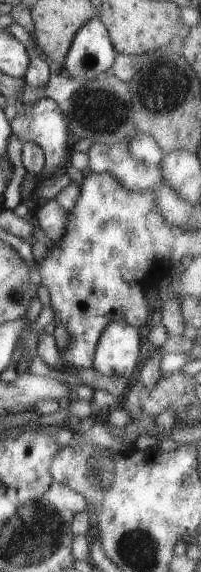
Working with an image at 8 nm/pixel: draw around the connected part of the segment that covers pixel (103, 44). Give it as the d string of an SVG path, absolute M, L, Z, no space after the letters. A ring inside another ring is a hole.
M97 16L83 24L73 37L63 67L71 78L96 79L109 72L117 53L106 26Z

